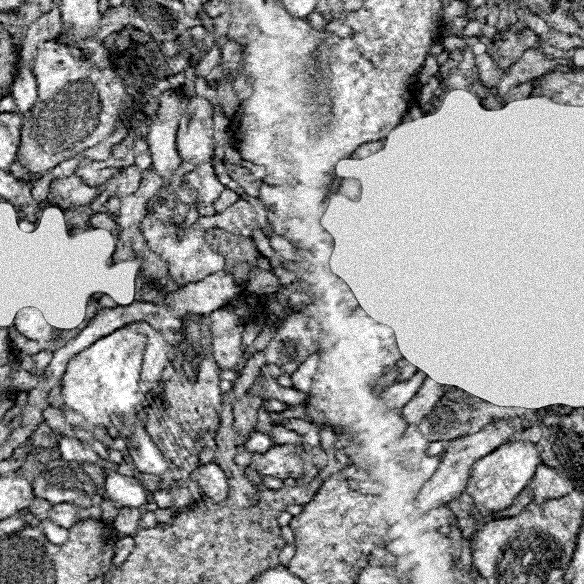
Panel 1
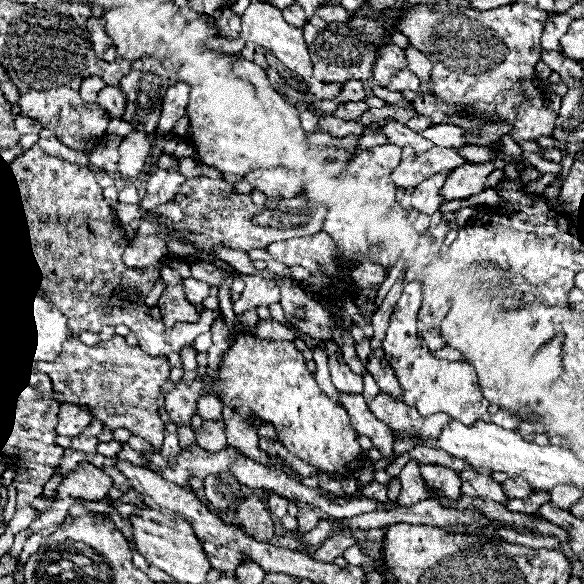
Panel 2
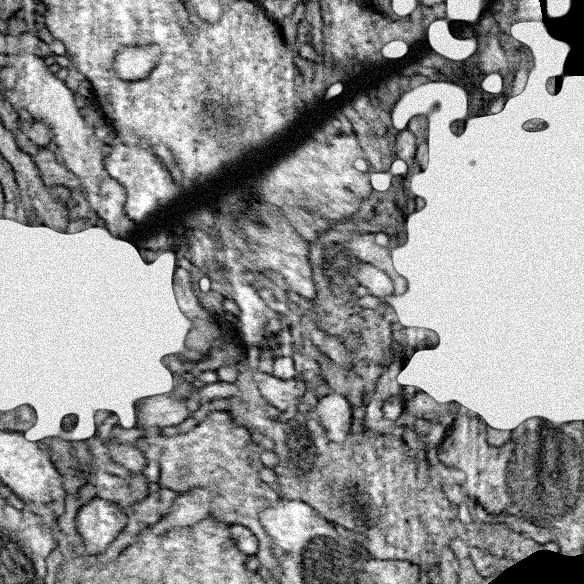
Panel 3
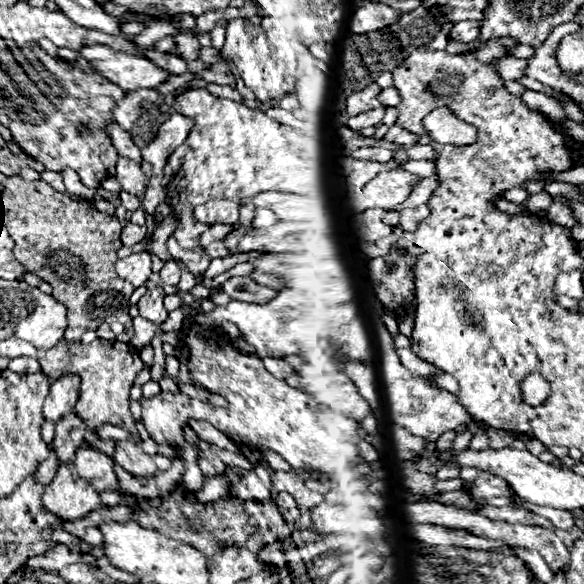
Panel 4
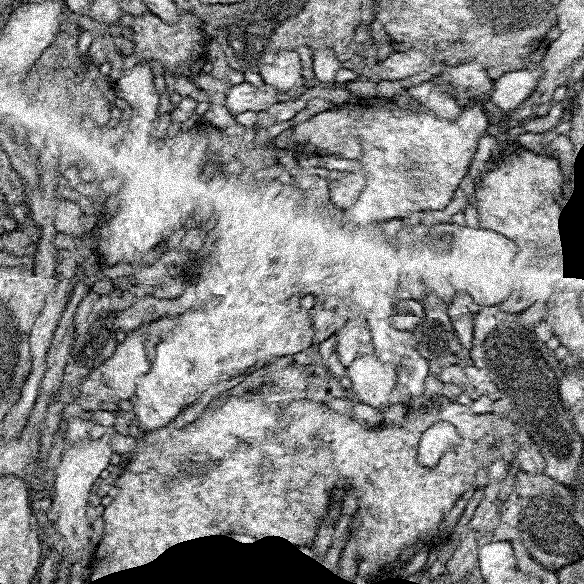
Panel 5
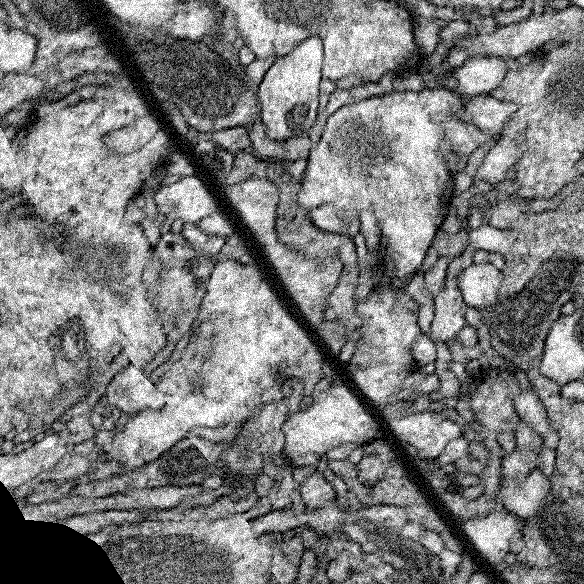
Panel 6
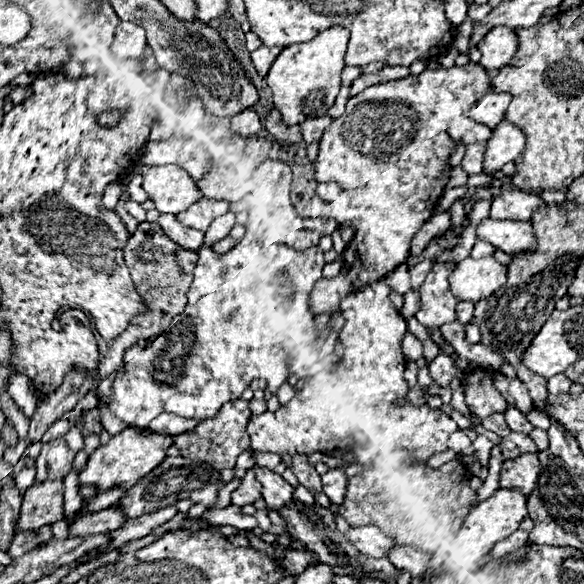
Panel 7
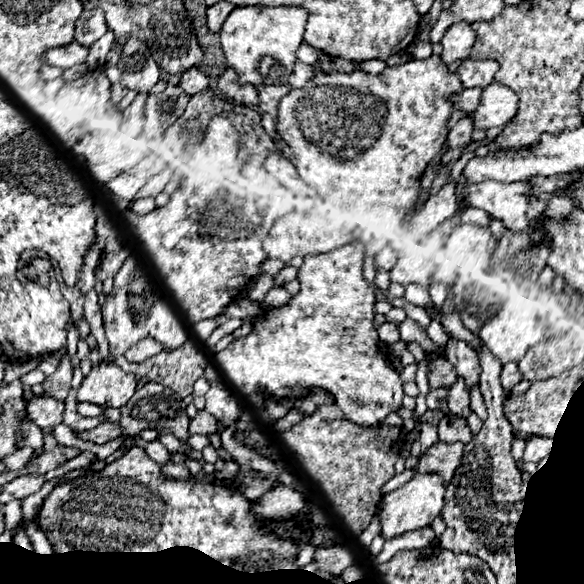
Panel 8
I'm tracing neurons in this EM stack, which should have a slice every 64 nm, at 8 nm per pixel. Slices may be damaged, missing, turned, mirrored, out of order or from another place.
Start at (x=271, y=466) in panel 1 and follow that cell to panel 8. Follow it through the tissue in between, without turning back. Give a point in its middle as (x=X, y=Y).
(x=415, y=265)

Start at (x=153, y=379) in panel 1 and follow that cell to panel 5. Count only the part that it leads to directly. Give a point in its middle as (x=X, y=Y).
(x=344, y=188)

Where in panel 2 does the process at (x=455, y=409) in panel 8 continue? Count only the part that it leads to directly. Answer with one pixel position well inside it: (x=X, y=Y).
(x=84, y=448)

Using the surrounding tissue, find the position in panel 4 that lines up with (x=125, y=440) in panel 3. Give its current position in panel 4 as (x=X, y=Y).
(x=148, y=454)

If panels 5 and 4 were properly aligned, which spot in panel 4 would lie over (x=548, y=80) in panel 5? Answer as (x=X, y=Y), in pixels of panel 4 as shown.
(x=111, y=41)

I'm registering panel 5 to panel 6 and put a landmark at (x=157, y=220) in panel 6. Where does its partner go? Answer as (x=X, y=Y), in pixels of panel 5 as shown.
(x=353, y=402)

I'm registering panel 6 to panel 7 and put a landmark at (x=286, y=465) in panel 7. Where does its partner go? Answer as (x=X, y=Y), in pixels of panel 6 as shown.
(x=321, y=459)

